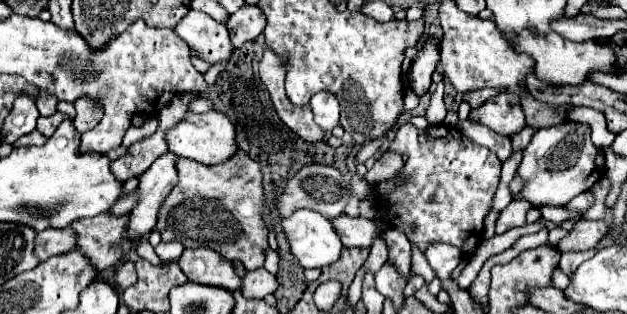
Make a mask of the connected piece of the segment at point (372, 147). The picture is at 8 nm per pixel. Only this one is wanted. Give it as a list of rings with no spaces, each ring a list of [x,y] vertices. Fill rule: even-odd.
[[[381,139],[373,140],[372,142],[366,142],[366,144],[362,146],[362,149],[355,157],[357,162],[359,164],[364,164],[367,159],[372,157],[377,152],[381,144],[382,144]]]

